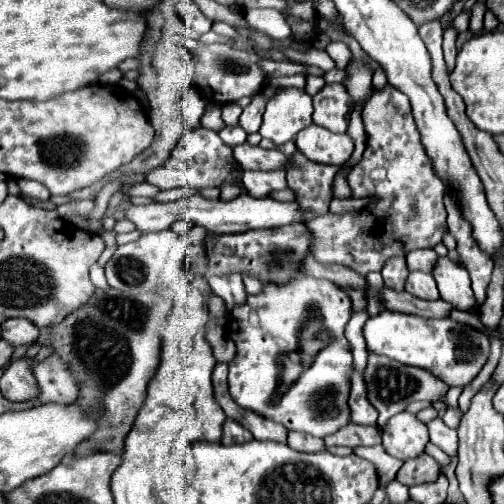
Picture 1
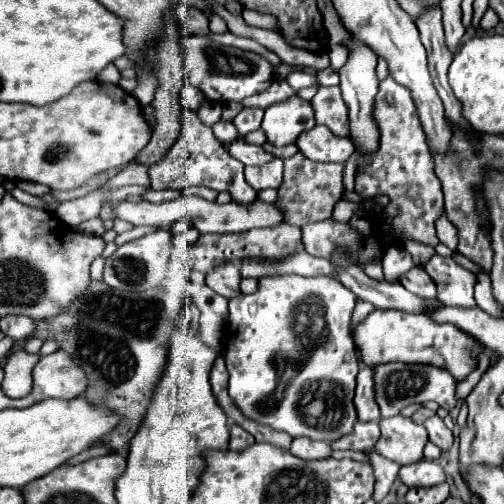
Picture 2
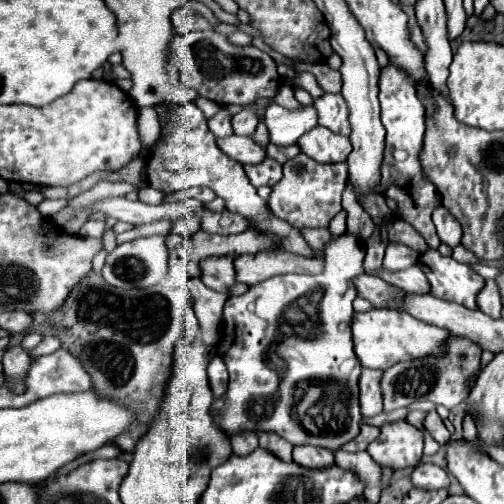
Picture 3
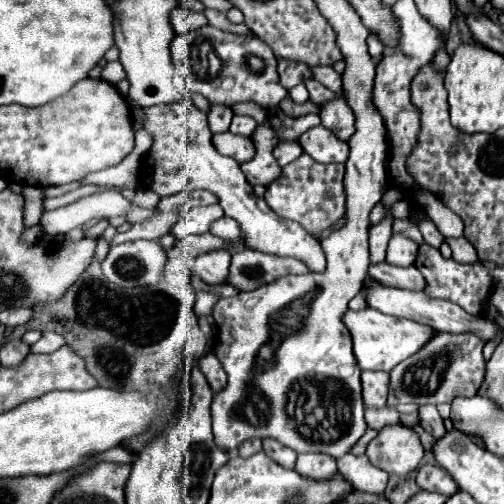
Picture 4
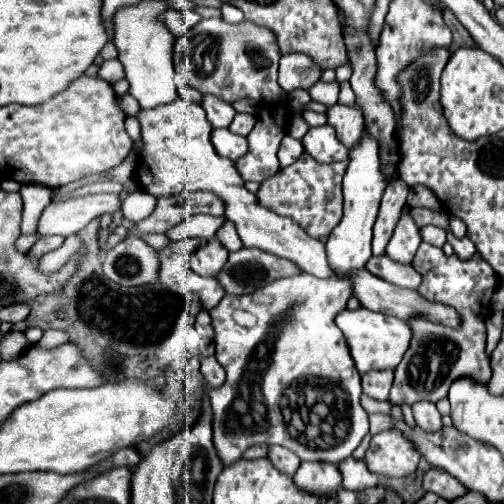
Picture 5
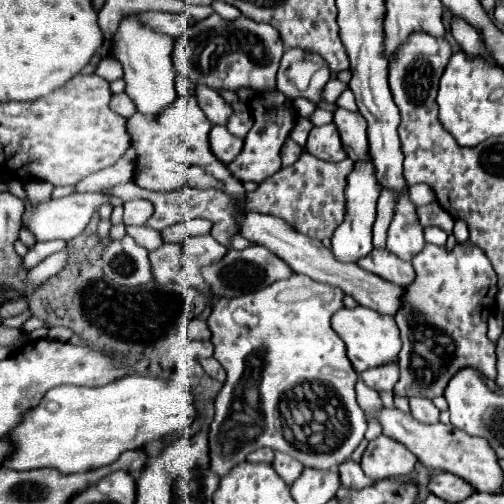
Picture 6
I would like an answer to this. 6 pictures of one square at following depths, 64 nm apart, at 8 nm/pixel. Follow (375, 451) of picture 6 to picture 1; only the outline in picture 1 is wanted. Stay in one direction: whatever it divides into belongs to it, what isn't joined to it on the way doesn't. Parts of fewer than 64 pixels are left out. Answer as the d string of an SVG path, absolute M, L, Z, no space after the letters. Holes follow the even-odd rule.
M400 412L392 416L392 420L388 420L388 424L382 428L384 450L402 462L420 456L426 444L428 428L426 424L416 420L414 414Z

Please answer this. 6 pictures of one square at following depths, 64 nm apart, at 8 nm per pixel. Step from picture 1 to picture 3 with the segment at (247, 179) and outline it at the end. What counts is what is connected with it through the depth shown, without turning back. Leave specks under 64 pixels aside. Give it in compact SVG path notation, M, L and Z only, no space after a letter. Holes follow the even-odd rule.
M268 156L260 164L246 164L244 172L250 178L250 184L256 188L274 186L282 178L282 166Z

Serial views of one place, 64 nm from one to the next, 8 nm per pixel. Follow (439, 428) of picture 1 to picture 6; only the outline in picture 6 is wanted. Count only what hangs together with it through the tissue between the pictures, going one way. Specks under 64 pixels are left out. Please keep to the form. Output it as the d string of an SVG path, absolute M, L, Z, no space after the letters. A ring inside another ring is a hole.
M420 396L416 398L410 398L410 412L416 420L424 422L424 424L436 424L438 422L438 416L440 416L440 410L432 404L432 400L424 400Z

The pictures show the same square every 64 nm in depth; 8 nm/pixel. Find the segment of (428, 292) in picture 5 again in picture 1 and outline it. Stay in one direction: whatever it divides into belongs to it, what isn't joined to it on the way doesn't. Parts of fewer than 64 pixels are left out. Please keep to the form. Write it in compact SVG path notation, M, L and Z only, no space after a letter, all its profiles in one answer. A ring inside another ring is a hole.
M448 256L438 258L432 276L438 284L440 298L444 298L454 308L474 308L474 292L470 288L470 276L466 268L454 264ZM368 356L368 366L364 370L364 378L368 384L368 400L380 412L378 426L384 426L394 414L404 412L404 408L414 400L446 404L444 396L448 392L448 384L442 384L442 380L436 380L436 376L432 376L430 372L412 368L412 366L404 366L400 362L388 360L386 356Z

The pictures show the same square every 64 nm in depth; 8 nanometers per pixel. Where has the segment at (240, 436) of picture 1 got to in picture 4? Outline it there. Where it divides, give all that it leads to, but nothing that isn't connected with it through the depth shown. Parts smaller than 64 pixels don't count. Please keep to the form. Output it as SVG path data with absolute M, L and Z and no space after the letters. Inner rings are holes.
M254 438L254 440L246 440L246 442L238 448L238 454L240 454L242 458L248 458L248 456L260 452L260 450L262 450L262 440L260 440L260 438Z

